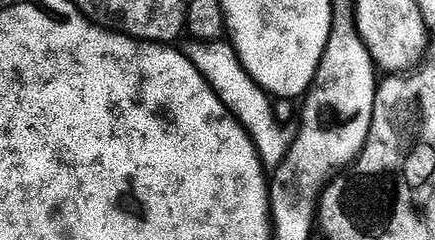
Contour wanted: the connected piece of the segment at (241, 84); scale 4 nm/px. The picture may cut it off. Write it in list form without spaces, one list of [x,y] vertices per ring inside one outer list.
[[[218,41],[215,43],[192,44],[187,54],[191,62],[199,69],[201,76],[211,85],[211,89],[219,97],[219,101],[237,118],[237,122],[253,139],[257,146],[257,153],[261,156],[261,162],[266,168],[276,169],[285,159],[287,150],[287,135],[281,132],[277,124],[277,115],[273,112],[274,100],[269,92],[264,91],[253,78],[245,72],[241,58],[232,42]]]

